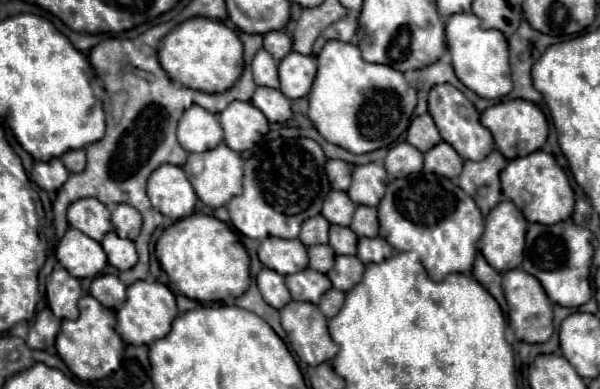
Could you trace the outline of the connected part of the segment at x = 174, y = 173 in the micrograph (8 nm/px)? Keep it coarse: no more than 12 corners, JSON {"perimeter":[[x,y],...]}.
{"perimeter":[[178,165],[148,179],[152,207],[172,221],[192,215],[196,193]]}

